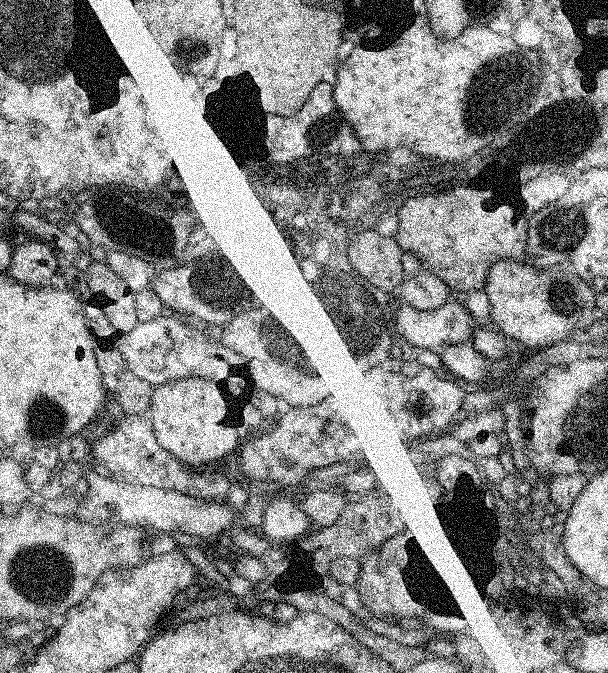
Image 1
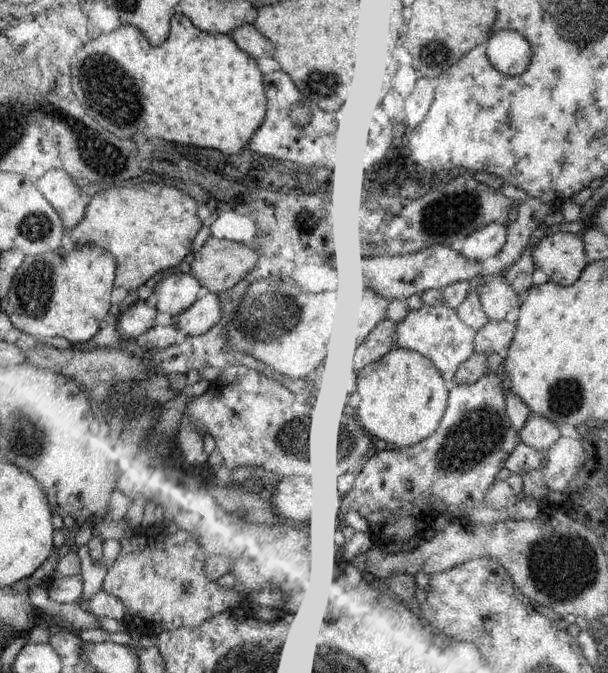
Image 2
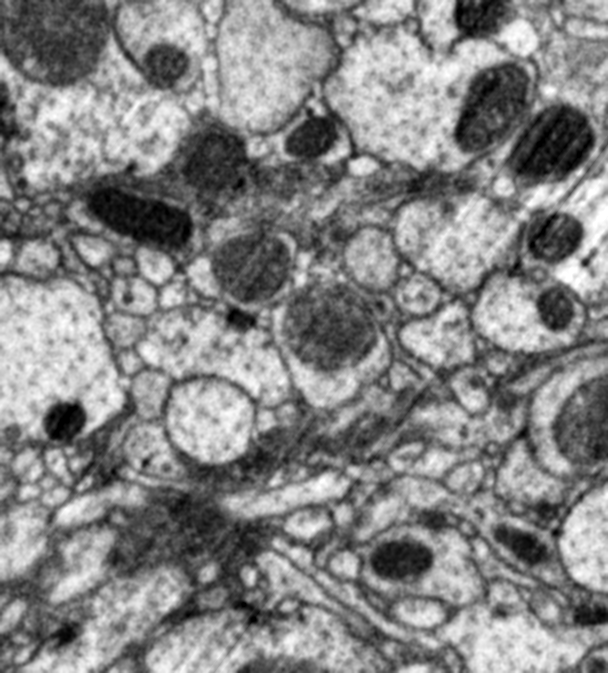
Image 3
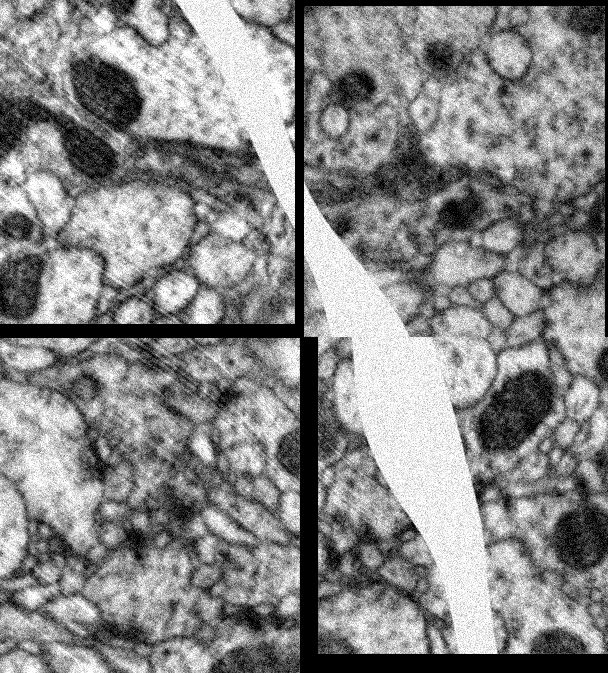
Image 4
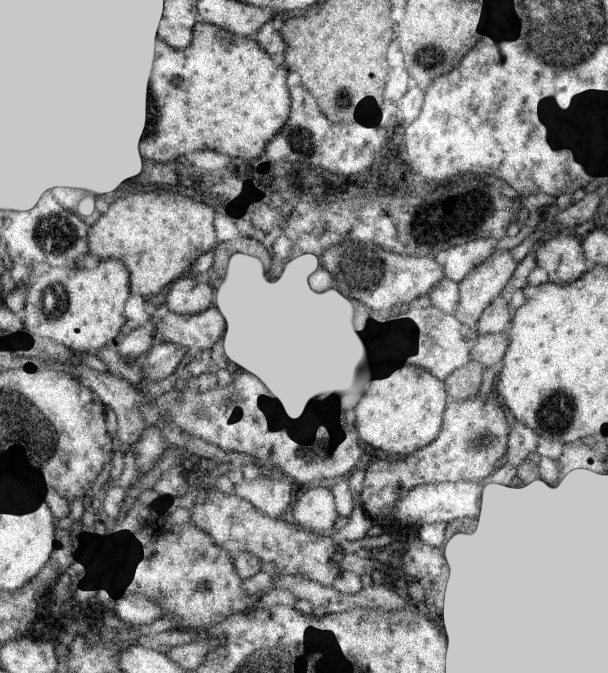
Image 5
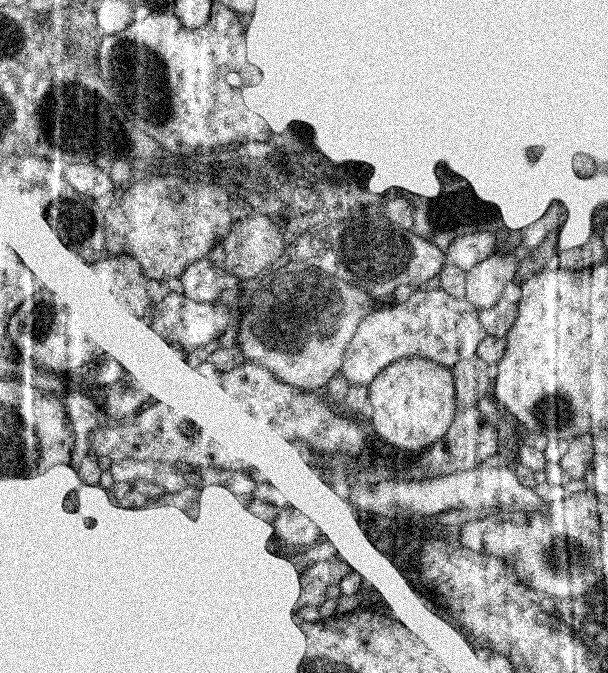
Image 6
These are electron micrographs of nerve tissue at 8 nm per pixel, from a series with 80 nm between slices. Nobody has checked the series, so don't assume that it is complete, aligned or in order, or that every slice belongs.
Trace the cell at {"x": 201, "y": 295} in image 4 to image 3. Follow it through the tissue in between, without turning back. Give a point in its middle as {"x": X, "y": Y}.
{"x": 443, "y": 340}

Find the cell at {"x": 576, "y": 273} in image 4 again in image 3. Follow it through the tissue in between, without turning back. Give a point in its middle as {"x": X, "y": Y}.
{"x": 36, "y": 258}

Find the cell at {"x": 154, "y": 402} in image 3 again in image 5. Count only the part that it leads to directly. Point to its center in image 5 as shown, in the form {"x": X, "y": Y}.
{"x": 464, "y": 384}

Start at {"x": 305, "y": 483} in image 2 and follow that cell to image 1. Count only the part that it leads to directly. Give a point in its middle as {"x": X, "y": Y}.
{"x": 284, "y": 521}

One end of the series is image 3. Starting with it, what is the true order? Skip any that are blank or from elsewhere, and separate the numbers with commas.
3, 6, 1, 5, 2, 4

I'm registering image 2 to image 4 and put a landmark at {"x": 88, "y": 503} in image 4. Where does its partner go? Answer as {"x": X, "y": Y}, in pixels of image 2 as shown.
{"x": 108, "y": 498}

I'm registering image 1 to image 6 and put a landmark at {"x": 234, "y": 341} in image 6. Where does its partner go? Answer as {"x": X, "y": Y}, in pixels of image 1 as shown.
{"x": 399, "y": 349}

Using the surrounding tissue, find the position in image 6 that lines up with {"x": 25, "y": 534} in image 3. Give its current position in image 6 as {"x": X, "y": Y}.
{"x": 591, "y": 526}

